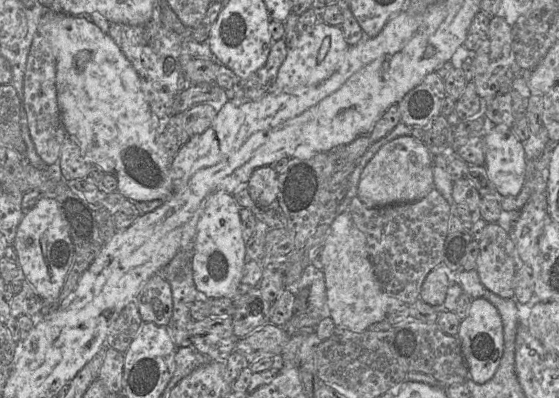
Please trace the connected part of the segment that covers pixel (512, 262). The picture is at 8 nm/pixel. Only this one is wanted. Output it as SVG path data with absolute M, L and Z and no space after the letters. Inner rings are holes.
M487 223L476 265L481 283L502 298L514 298L514 278L522 264L512 231L508 233L498 223Z

